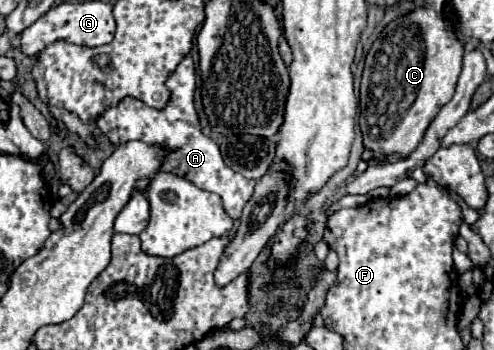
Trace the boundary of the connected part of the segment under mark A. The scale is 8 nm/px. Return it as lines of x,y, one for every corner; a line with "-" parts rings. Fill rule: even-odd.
190,57
182,59
178,63
176,71
172,71
172,75
168,75
166,87
170,91
170,99
162,109
148,107
144,101
128,97
128,99
122,99
116,107
110,107
108,111
104,111
104,115
100,115
100,119
96,121
98,129
108,137
108,141
112,145
120,145
120,143
138,139
138,141
144,141
148,145
158,145
158,147
172,149
162,159
160,171
174,173
178,177
184,177
184,179
192,181
196,187
200,187
204,191
220,195
226,215
232,217
234,221
240,219
244,205
252,197
256,181
246,179
244,175
232,171
224,163
218,145
208,135
202,133
200,117
198,117
196,107
194,107
196,71
194,71
194,61

